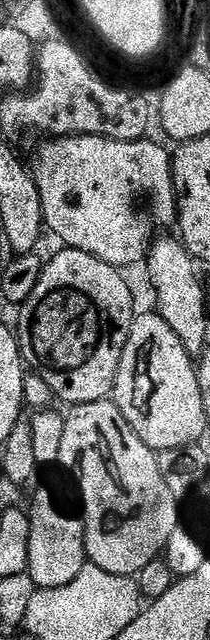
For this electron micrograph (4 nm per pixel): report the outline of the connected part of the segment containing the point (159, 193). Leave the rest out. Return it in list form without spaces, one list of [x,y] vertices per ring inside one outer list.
[[[78,134],[72,138],[54,138],[46,141],[45,147],[37,154],[37,163],[31,166],[32,178],[37,183],[39,196],[42,200],[42,212],[44,214],[44,225],[48,233],[53,233],[55,237],[62,238],[64,245],[70,250],[87,252],[99,260],[118,268],[133,266],[136,262],[144,263],[146,261],[149,247],[153,245],[159,232],[169,232],[177,226],[177,189],[173,187],[173,159],[170,151],[164,150],[161,146],[156,146],[150,140],[140,142],[120,142],[110,138],[100,138],[99,136],[87,136]]]

